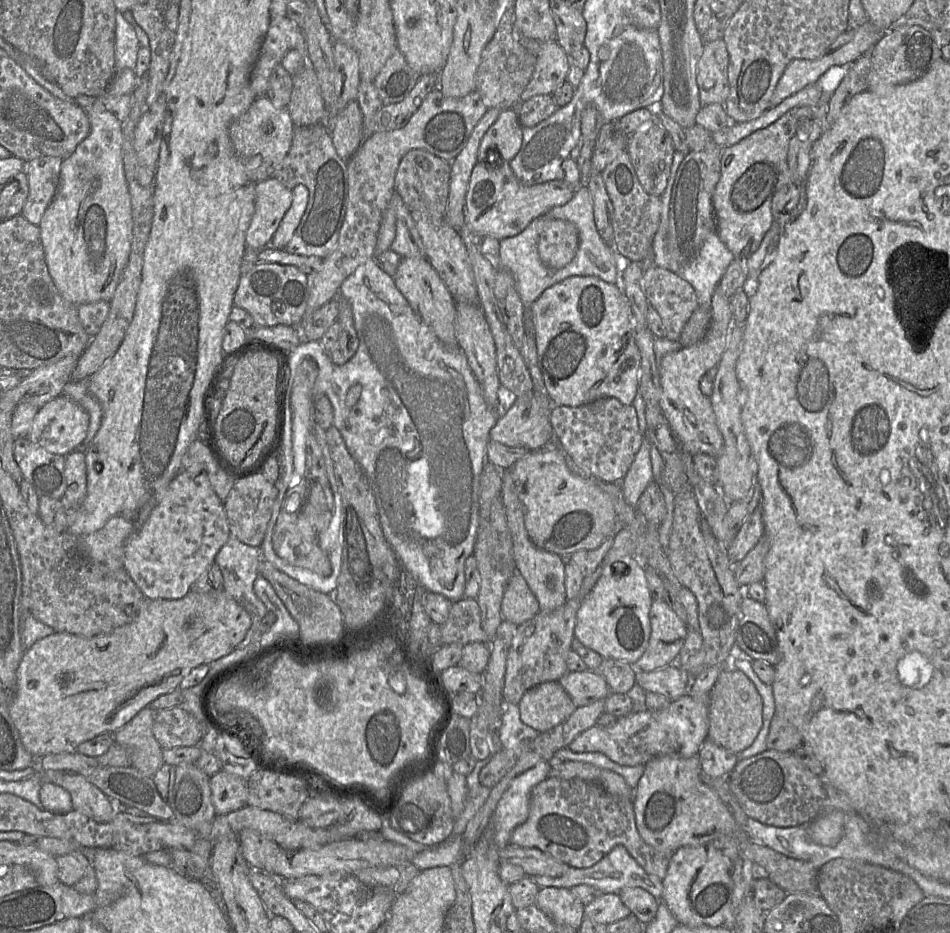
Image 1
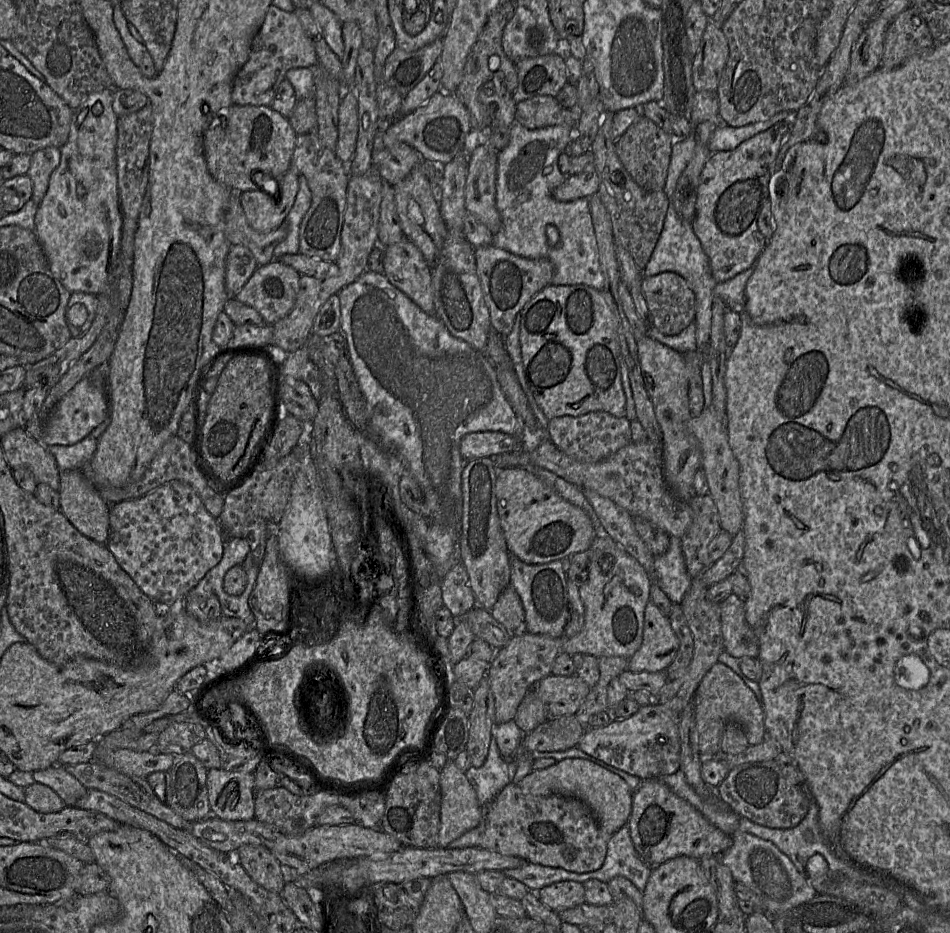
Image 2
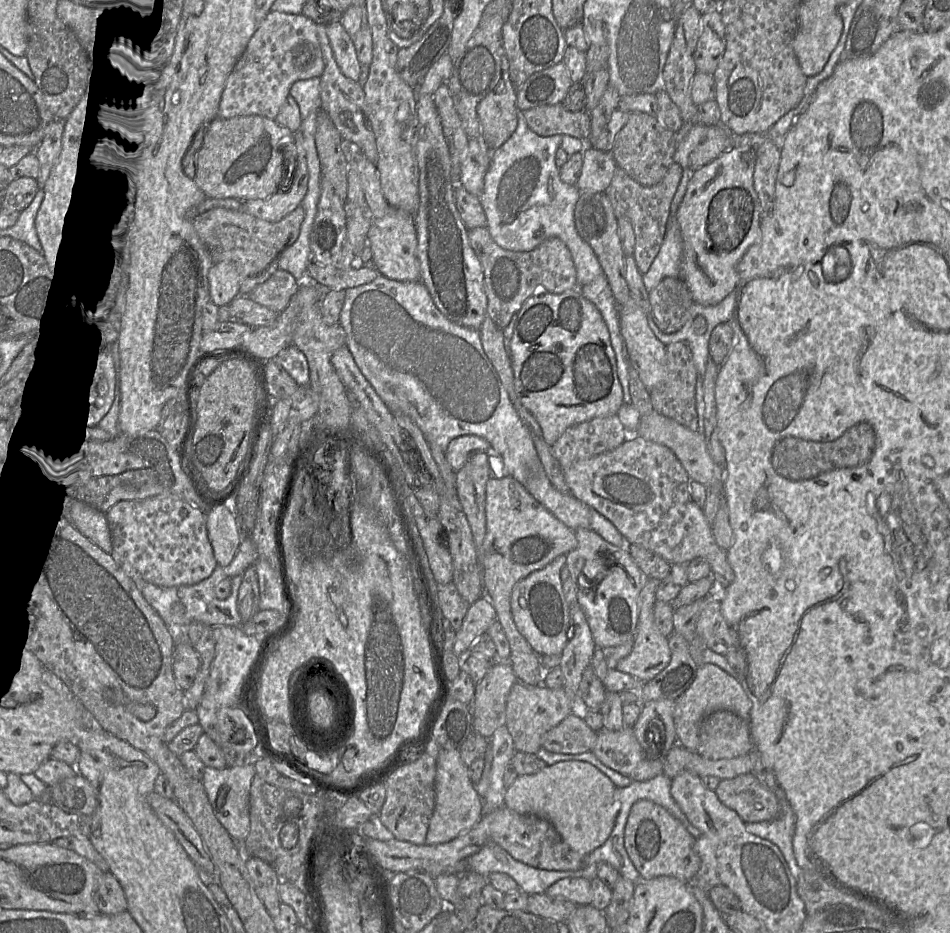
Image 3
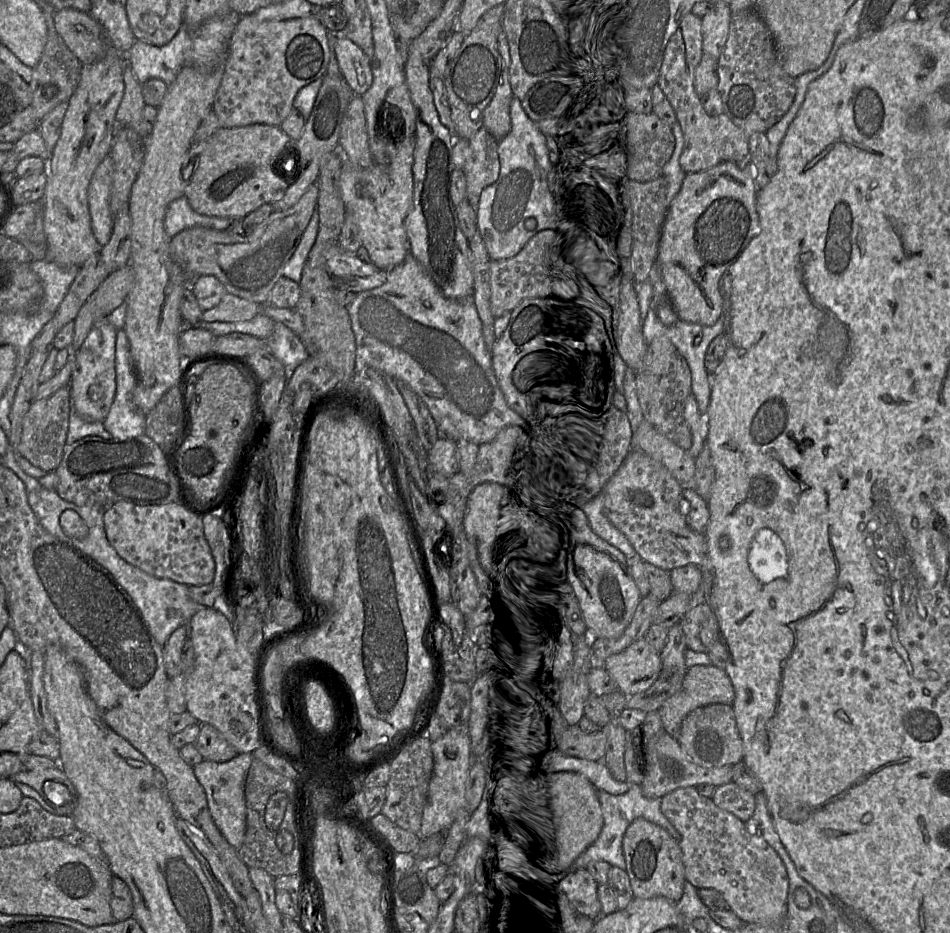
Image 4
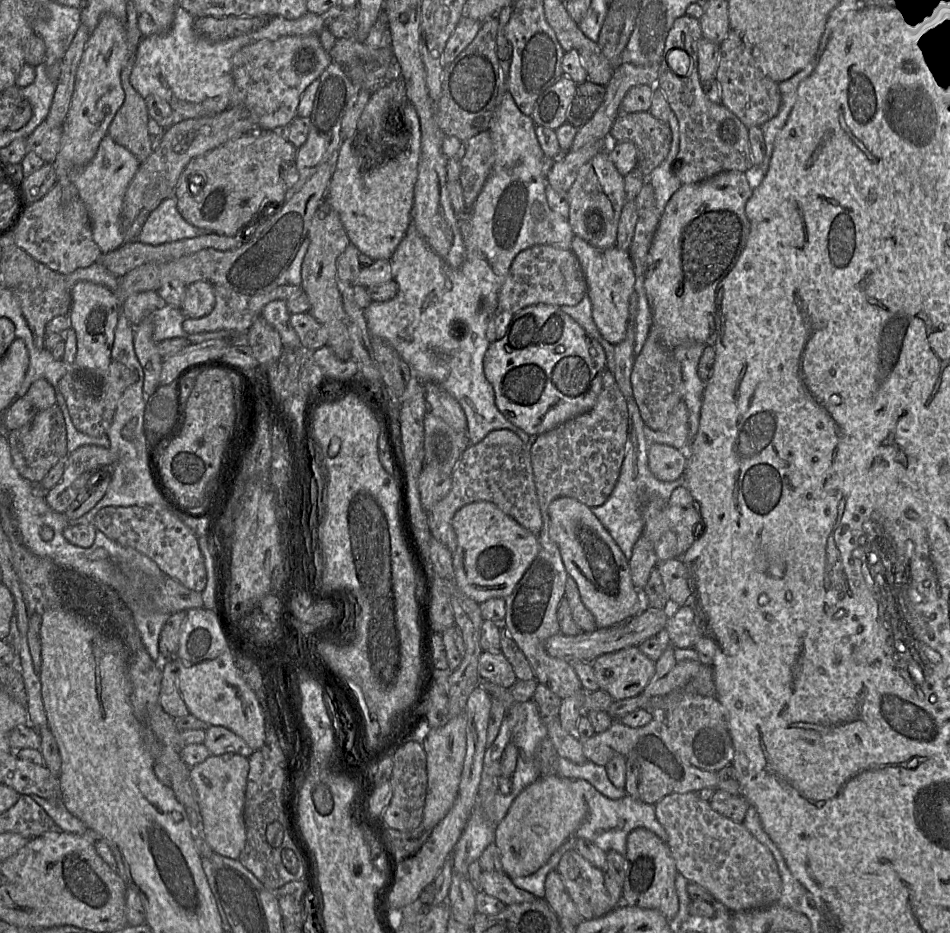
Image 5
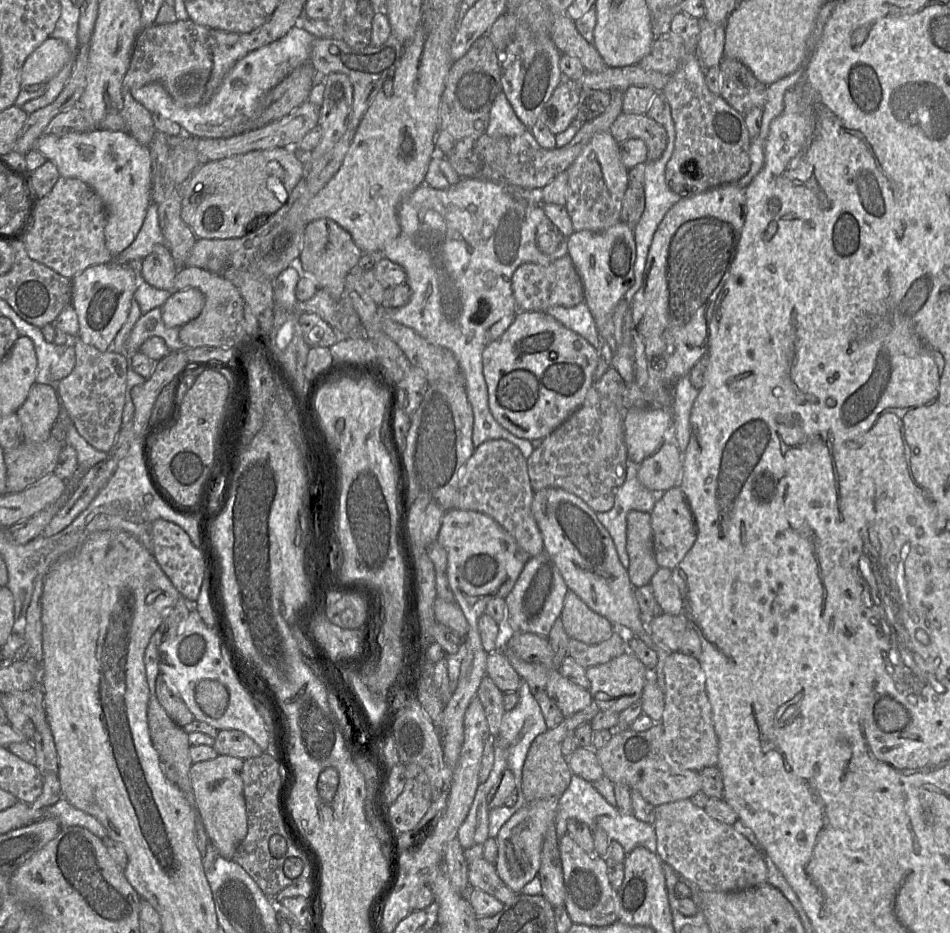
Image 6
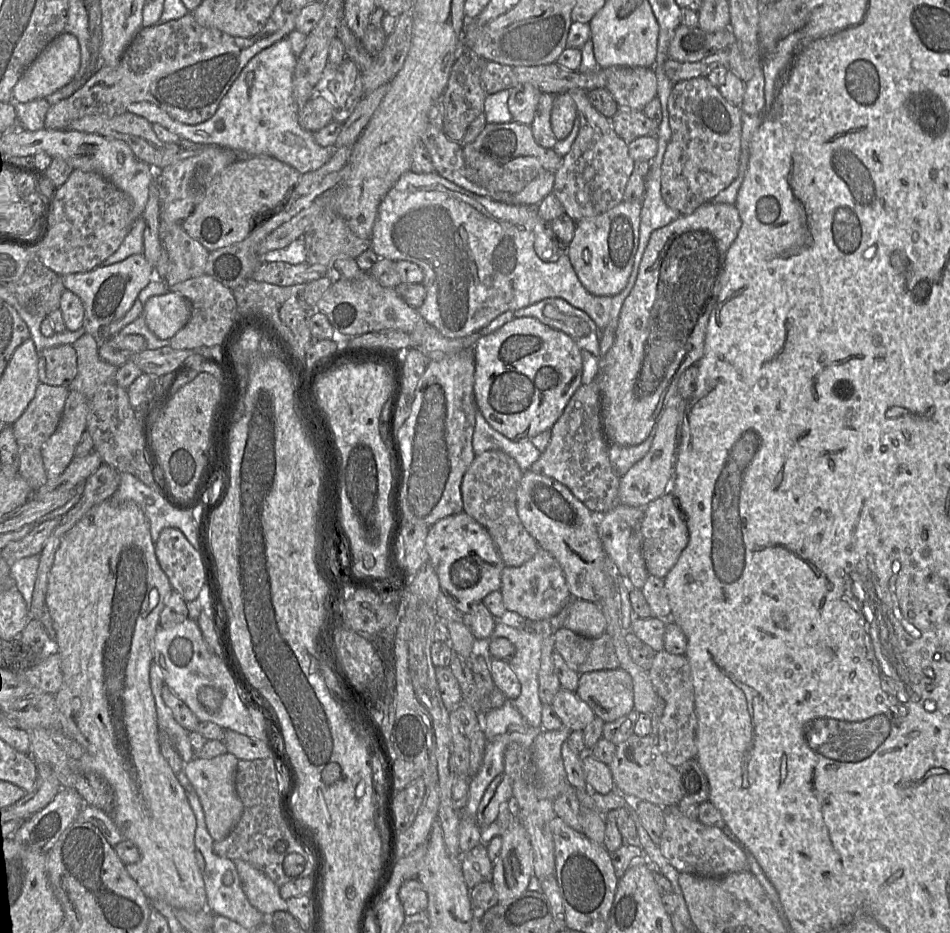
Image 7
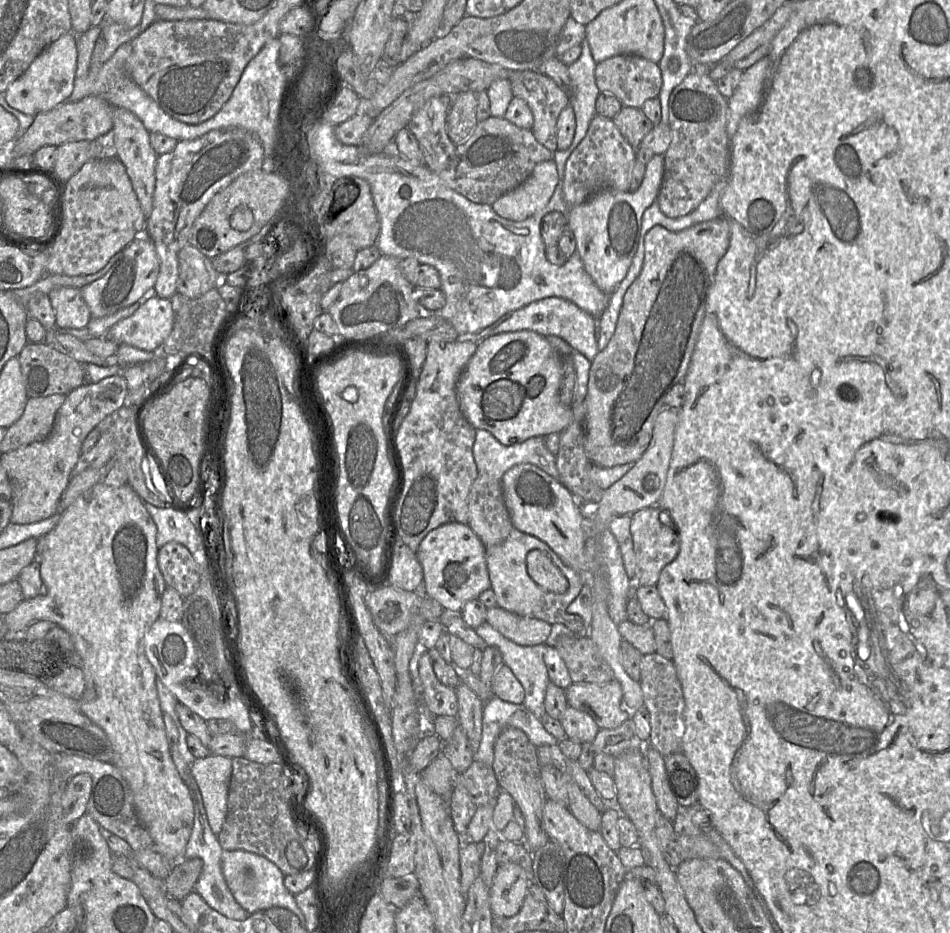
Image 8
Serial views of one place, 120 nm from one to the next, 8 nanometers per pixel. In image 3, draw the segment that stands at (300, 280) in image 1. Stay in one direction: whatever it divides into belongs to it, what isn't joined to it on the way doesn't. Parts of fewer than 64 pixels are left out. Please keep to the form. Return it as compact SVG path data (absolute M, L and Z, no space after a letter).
M278 269L249 294L254 302L281 313L300 287L300 282L287 271Z

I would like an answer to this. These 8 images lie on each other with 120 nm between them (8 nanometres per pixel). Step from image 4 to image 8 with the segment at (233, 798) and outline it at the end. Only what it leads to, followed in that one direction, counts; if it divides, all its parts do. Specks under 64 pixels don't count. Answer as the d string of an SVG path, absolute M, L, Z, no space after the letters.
M209 754L195 759L191 773L199 787L207 819L217 836L227 814L227 797L232 772L232 758Z

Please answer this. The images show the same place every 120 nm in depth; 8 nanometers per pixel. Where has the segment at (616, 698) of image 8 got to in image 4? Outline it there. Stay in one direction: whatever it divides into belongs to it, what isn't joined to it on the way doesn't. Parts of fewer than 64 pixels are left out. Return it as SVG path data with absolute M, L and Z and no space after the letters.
M644 637L609 656L602 666L616 682L617 689L627 696L651 687L662 670L660 653Z

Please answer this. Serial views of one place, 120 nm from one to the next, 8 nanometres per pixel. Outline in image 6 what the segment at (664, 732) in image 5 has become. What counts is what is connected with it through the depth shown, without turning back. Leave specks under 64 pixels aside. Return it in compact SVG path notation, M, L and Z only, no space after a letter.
M661 722L646 731L613 730L608 743L596 750L604 775L612 783L623 783L631 791L637 791L654 807L661 804L691 798L702 789L699 772L685 769L669 755Z

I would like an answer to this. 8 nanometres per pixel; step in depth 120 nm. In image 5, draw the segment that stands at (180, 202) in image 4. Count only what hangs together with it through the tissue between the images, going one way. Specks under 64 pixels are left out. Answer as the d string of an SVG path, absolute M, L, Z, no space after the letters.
M174 196L164 199L147 217L137 241L159 245L209 234L211 232L187 222L177 208Z

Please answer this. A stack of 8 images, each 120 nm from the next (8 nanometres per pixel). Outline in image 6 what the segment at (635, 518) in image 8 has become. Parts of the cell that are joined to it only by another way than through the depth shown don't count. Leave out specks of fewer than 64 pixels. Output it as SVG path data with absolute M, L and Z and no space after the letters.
M676 485L664 491L650 515L656 562L659 567L672 570L690 550L696 539L695 520L681 489Z

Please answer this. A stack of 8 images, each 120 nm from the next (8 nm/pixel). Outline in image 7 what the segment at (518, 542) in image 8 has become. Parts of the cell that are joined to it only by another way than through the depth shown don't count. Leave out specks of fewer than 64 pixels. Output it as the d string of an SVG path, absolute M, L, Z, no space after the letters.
M539 547L536 554L520 566L505 566L501 573L500 592L508 611L518 613L527 620L541 620L558 614L570 602L570 590L558 561Z

